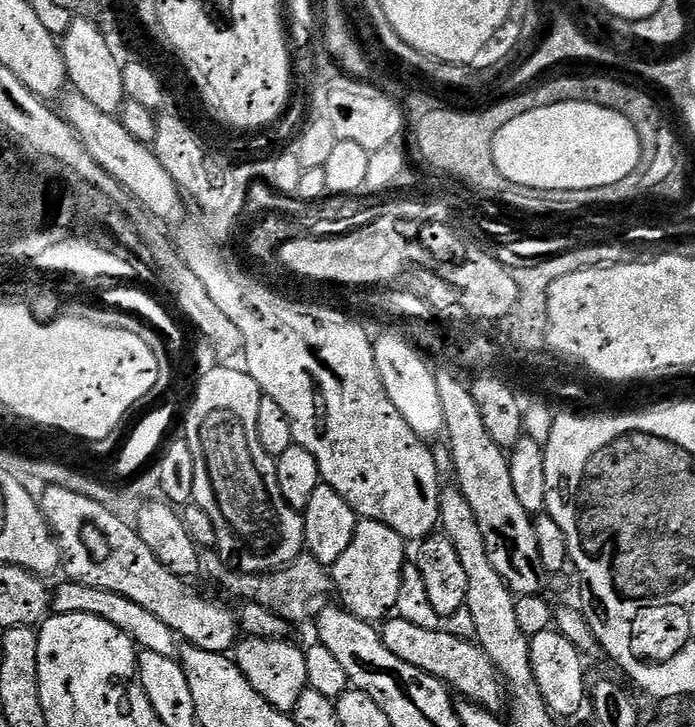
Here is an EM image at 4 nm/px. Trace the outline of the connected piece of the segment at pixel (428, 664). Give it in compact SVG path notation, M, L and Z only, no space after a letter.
M397 615L383 621L379 634L392 654L398 654L404 662L418 666L418 670L437 676L453 693L461 692L465 701L489 710L499 709L500 696L502 700L506 688L494 662L479 643L455 637L445 630L422 630L422 626L414 626L414 622L406 622L406 618Z

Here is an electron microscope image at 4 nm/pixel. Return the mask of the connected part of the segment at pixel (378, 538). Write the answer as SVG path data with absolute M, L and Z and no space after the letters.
M361 519L354 530L354 538L350 538L350 546L346 546L342 558L338 558L338 562L330 566L335 595L340 595L339 603L358 618L369 622L383 621L395 609L398 602L398 590L402 586L402 574L406 563L404 548L406 541L398 534L398 530L377 520Z

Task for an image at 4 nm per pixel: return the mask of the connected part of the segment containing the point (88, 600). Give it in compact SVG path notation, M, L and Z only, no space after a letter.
M68 580L54 588L50 604L55 614L94 614L96 618L106 618L112 626L118 626L143 651L175 657L178 652L178 637L162 618L150 614L146 606L138 606L138 602L130 602L122 594L114 594L114 590L106 590L98 586L82 586L78 582Z

